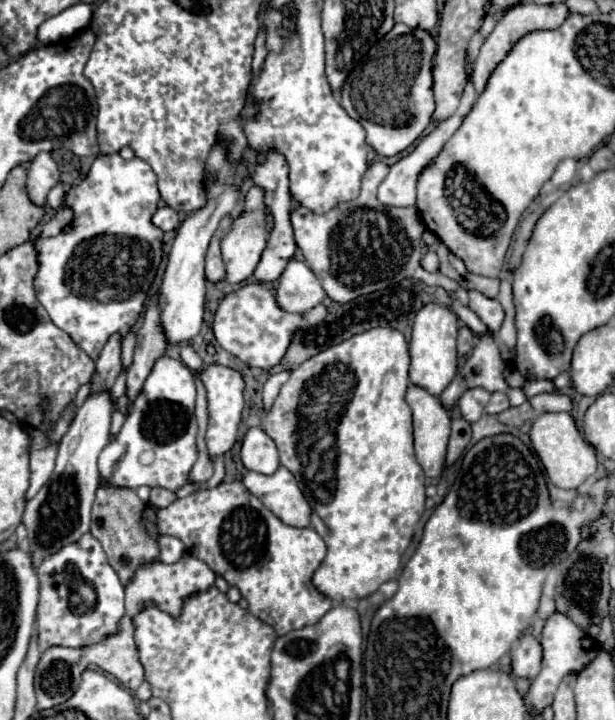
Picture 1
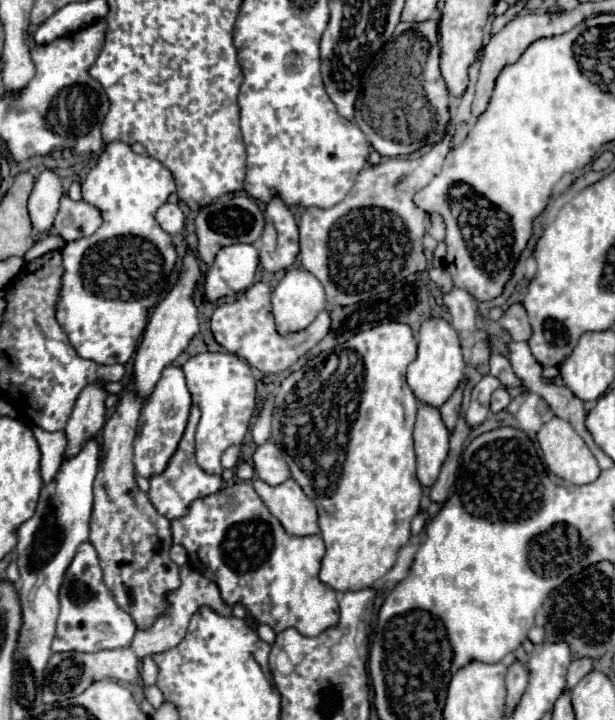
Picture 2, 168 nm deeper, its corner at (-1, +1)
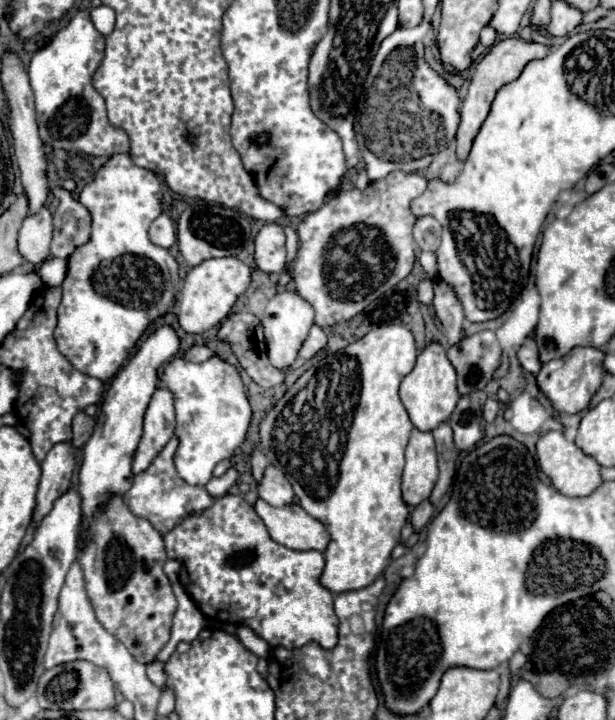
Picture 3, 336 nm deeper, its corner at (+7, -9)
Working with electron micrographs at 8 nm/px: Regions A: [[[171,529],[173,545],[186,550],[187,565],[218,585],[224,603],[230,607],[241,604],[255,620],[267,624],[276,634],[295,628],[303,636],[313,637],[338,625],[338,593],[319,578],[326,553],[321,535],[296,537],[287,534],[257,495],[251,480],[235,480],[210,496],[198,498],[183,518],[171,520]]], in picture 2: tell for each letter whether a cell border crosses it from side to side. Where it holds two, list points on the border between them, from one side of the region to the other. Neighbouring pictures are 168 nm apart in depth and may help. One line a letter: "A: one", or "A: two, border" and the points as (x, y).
A: one

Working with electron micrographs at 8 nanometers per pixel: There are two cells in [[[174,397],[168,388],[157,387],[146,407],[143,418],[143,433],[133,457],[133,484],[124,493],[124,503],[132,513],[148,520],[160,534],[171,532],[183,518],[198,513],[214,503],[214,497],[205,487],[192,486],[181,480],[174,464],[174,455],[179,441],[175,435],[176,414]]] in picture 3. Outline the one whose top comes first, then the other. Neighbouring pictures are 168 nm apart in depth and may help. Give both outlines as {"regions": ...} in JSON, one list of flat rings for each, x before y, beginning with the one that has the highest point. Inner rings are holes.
{"regions":[[[157,387,146,407,143,433,133,457,132,472,141,474,162,452,175,435,176,414,174,397,168,388]],[[174,435,146,471,134,475,131,488,123,495,124,503,128,504,132,513,148,520,162,535,171,532,188,515,205,510,215,500,211,494,208,494,205,487,192,486,185,483,185,480,181,480,174,464,178,445,179,441]]]}

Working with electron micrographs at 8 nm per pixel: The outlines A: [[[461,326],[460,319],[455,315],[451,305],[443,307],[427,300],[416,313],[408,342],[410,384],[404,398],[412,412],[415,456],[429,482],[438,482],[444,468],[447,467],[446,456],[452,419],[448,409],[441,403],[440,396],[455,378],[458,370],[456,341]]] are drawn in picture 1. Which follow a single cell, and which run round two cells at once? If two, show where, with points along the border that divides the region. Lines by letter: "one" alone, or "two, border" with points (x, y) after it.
A: two, border (410, 384), (423, 386), (439, 396)

